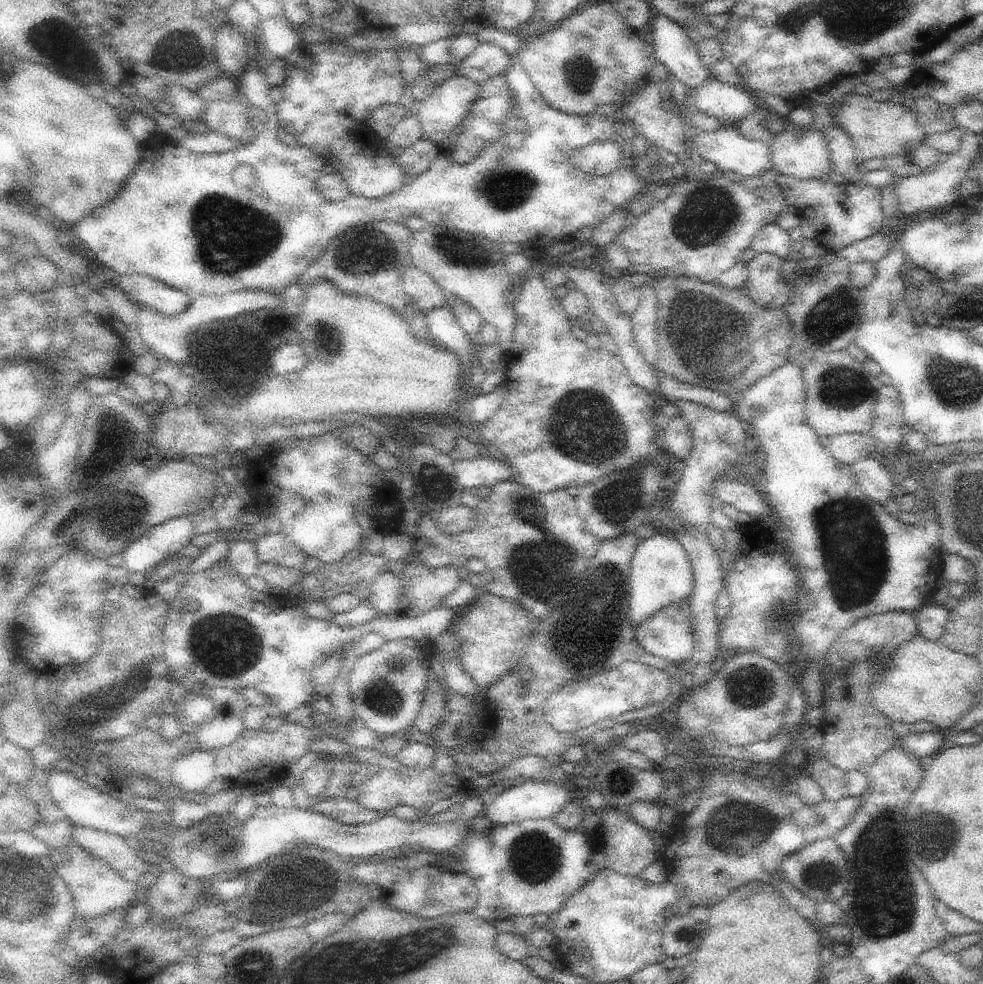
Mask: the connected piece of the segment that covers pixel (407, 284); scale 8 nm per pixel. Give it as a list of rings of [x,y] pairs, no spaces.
[[[413,263],[408,264],[408,268],[402,272],[402,279],[404,291],[418,304],[418,308],[424,312],[424,315],[428,310],[434,310],[446,304],[446,293],[442,288]]]

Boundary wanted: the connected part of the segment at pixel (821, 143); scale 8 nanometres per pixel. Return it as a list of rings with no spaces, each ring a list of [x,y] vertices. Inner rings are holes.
[[[789,126],[772,140],[772,167],[782,175],[793,176],[796,180],[814,180],[814,178],[830,178],[829,173],[835,170],[827,148],[824,131],[808,126]]]

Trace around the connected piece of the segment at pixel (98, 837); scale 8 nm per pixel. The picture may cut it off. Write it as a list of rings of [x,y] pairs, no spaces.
[[[74,825],[74,840],[77,846],[104,860],[105,864],[132,884],[136,884],[148,870],[142,853],[118,834]]]

